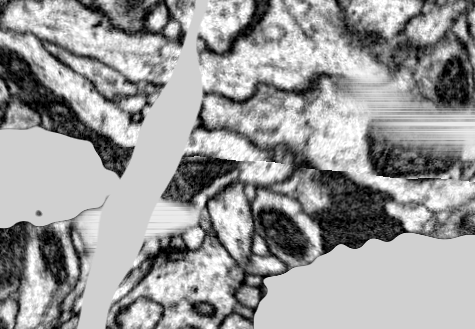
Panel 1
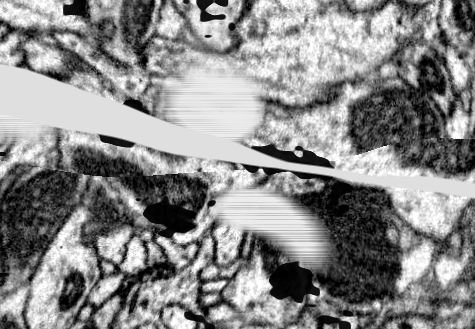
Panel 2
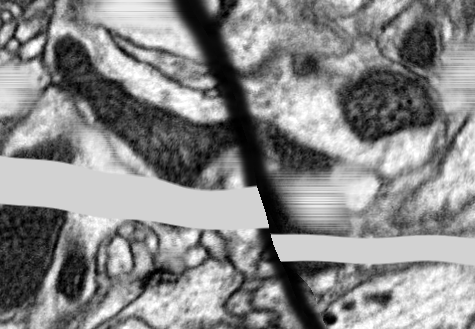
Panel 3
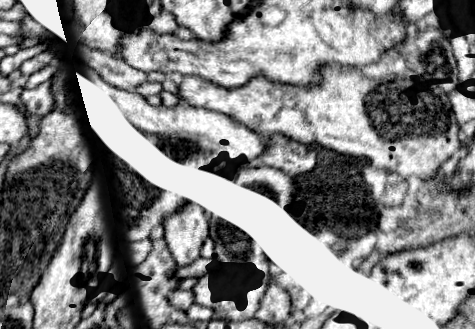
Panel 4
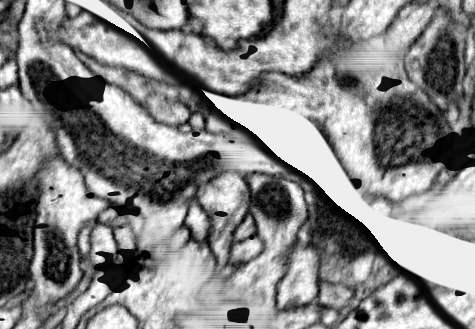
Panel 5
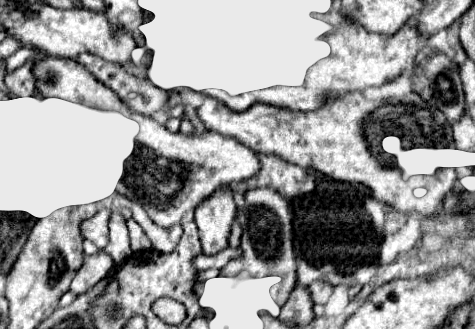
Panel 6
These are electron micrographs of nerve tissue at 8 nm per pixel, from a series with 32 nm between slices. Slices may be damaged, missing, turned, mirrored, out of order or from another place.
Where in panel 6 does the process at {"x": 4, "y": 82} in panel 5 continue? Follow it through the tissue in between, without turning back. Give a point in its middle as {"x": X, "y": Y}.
{"x": 23, "y": 55}

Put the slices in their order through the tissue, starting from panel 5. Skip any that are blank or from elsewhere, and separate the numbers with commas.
5, 3, 1, 4, 6, 2

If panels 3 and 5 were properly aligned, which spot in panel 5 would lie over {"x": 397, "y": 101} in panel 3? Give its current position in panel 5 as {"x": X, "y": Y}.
{"x": 413, "y": 137}

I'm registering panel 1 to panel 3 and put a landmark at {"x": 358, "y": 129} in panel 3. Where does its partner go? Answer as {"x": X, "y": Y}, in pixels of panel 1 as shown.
{"x": 377, "y": 166}

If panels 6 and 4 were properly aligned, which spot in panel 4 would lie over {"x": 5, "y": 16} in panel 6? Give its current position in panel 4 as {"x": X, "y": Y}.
{"x": 38, "y": 35}

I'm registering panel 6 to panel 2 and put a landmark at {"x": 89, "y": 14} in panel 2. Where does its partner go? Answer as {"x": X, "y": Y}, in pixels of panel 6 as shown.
{"x": 108, "y": 34}

